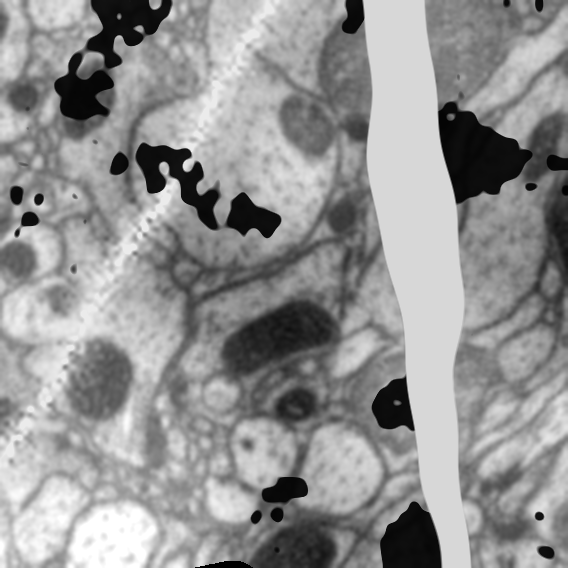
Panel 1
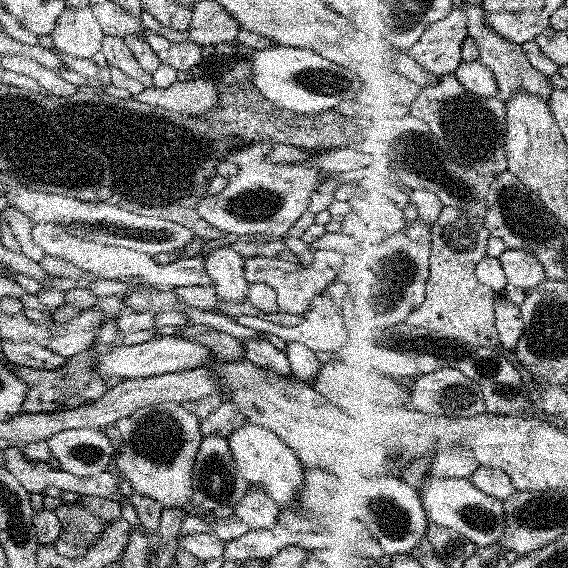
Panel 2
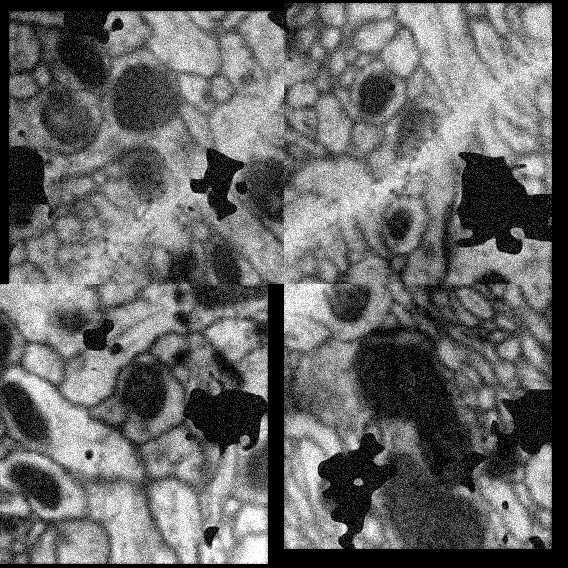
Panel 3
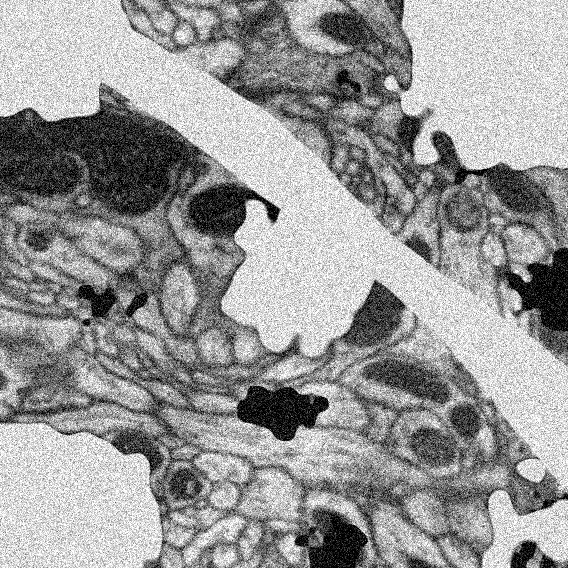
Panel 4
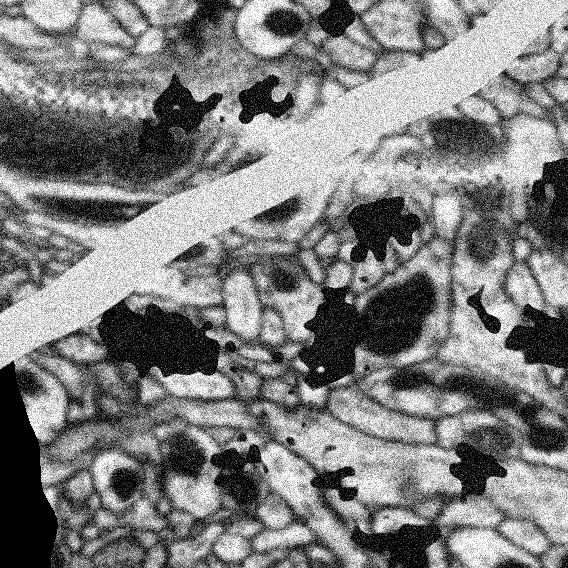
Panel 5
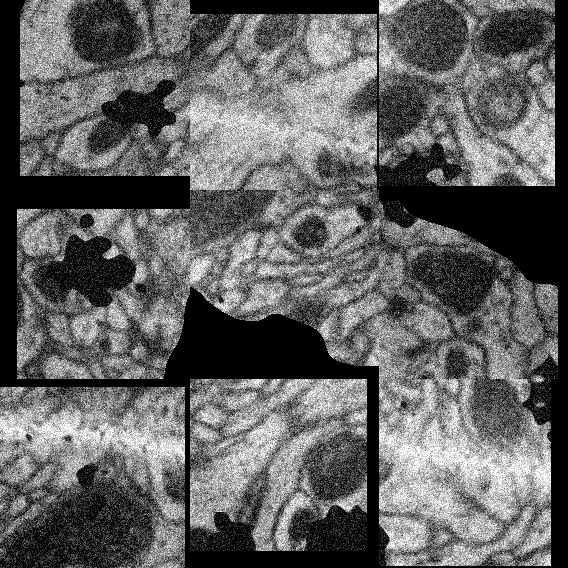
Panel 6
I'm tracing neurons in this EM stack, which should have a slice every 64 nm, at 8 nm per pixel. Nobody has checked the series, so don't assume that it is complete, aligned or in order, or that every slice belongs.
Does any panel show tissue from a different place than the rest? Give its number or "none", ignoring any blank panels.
1

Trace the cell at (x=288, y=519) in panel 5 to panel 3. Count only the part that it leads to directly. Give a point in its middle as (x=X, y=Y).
(x=371, y=36)

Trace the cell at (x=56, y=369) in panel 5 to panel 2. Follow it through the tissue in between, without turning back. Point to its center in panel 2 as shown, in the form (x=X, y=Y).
(x=75, y=380)

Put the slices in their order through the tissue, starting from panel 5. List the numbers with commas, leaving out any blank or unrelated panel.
5, 2, 4, 6, 3

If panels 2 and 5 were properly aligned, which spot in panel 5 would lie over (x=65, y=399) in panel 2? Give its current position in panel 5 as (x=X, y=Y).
(x=107, y=402)

